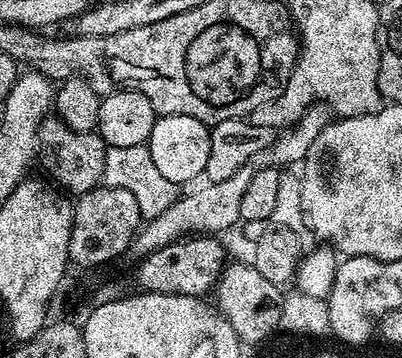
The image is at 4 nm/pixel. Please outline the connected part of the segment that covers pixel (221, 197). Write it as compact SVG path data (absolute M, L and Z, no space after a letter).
M312 104L293 130L286 131L281 138L279 135L268 149L258 152L258 156L254 156L252 161L238 168L238 172L234 172L230 180L208 182L201 190L192 190L189 194L187 191L177 198L174 204L170 204L170 208L166 208L162 216L147 219L132 239L130 254L133 254L133 259L142 259L166 244L181 241L185 236L216 236L221 230L235 227L241 221L242 196L246 195L256 172L268 167L285 168L284 166L290 165L291 162L303 163L305 156L310 152L310 144L314 144L314 140L318 140L318 136L327 128L328 123L333 121L334 114L327 110L329 107L320 105L324 104Z

